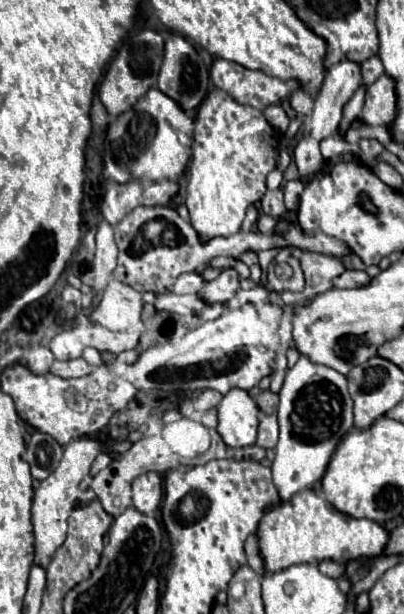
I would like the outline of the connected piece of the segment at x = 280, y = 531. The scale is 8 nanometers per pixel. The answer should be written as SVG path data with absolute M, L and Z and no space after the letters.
M310 488L298 492L292 500L278 504L264 514L256 534L260 540L260 554L270 572L278 572L292 564L320 562L326 558L336 562L350 562L360 556L376 558L382 554L388 542L388 532L380 524L338 512L324 498L324 494Z

